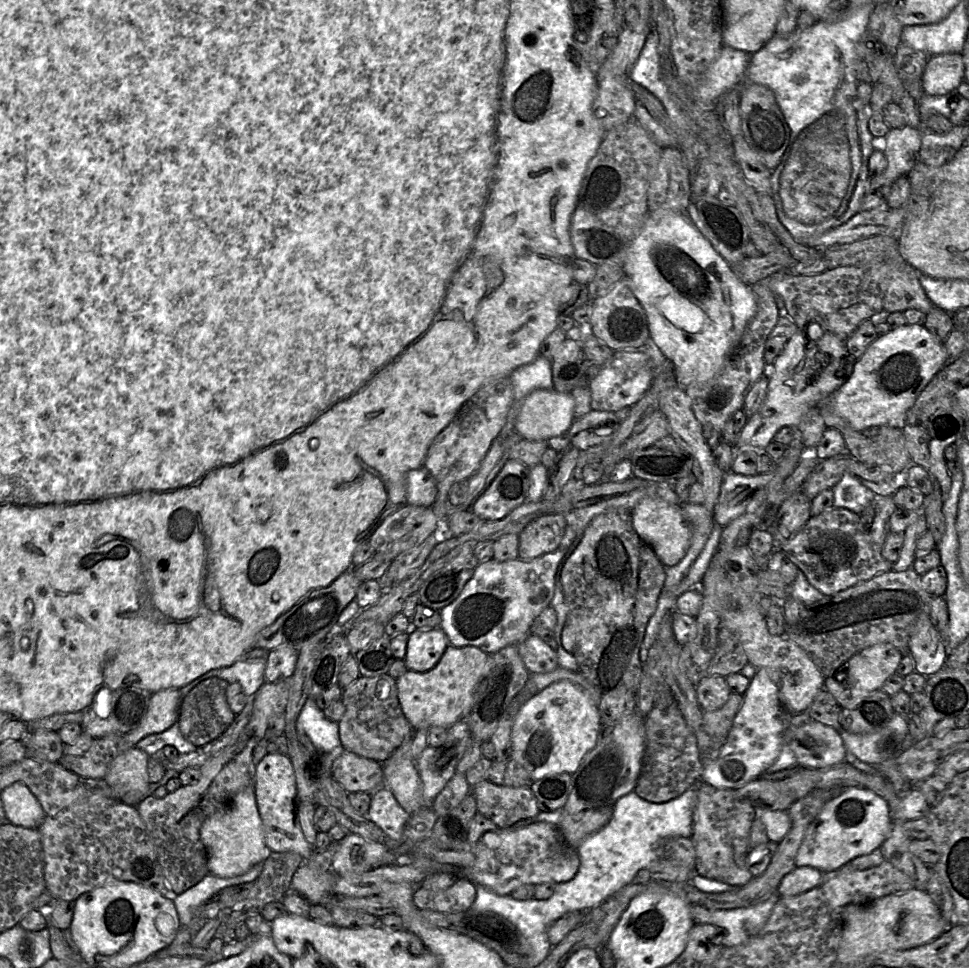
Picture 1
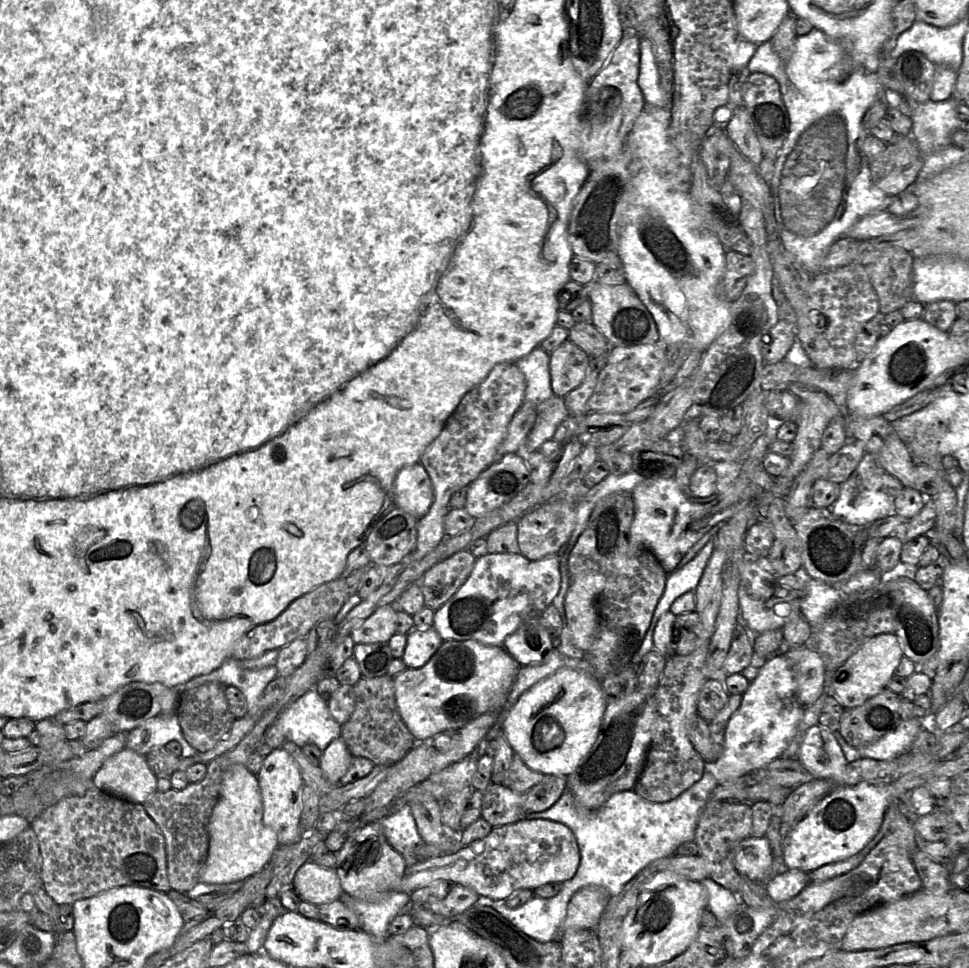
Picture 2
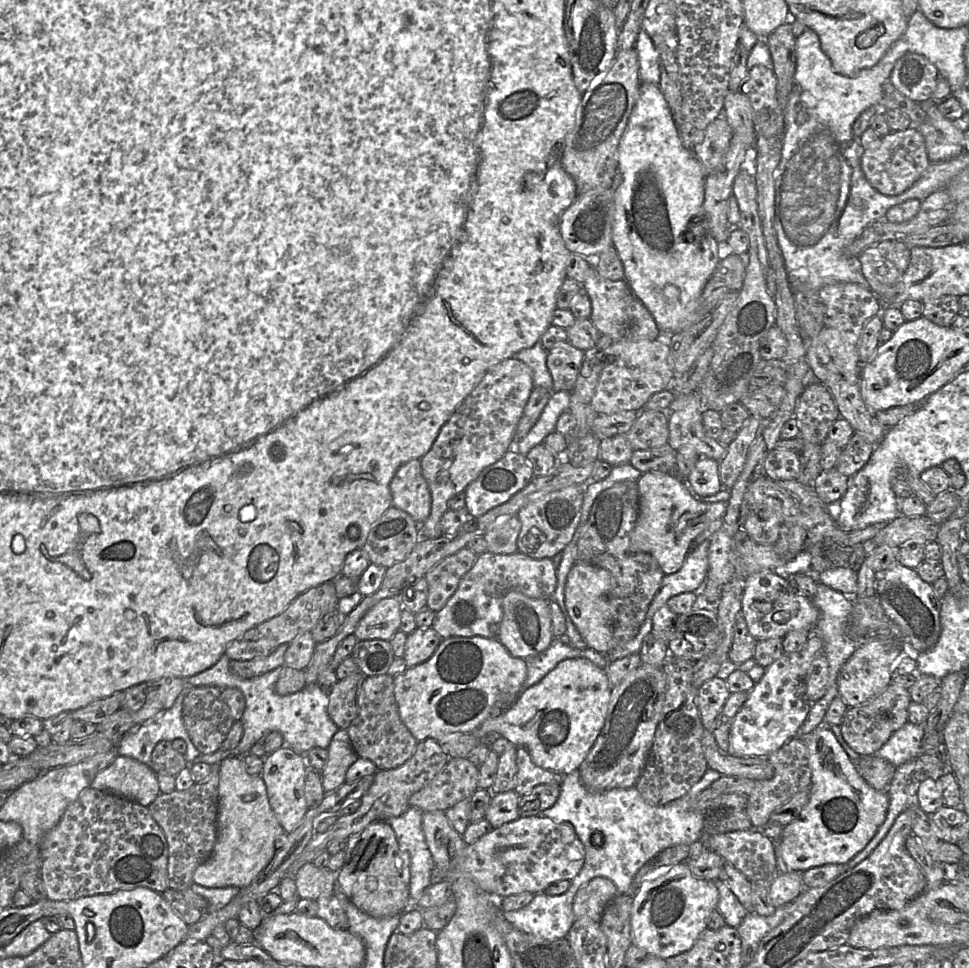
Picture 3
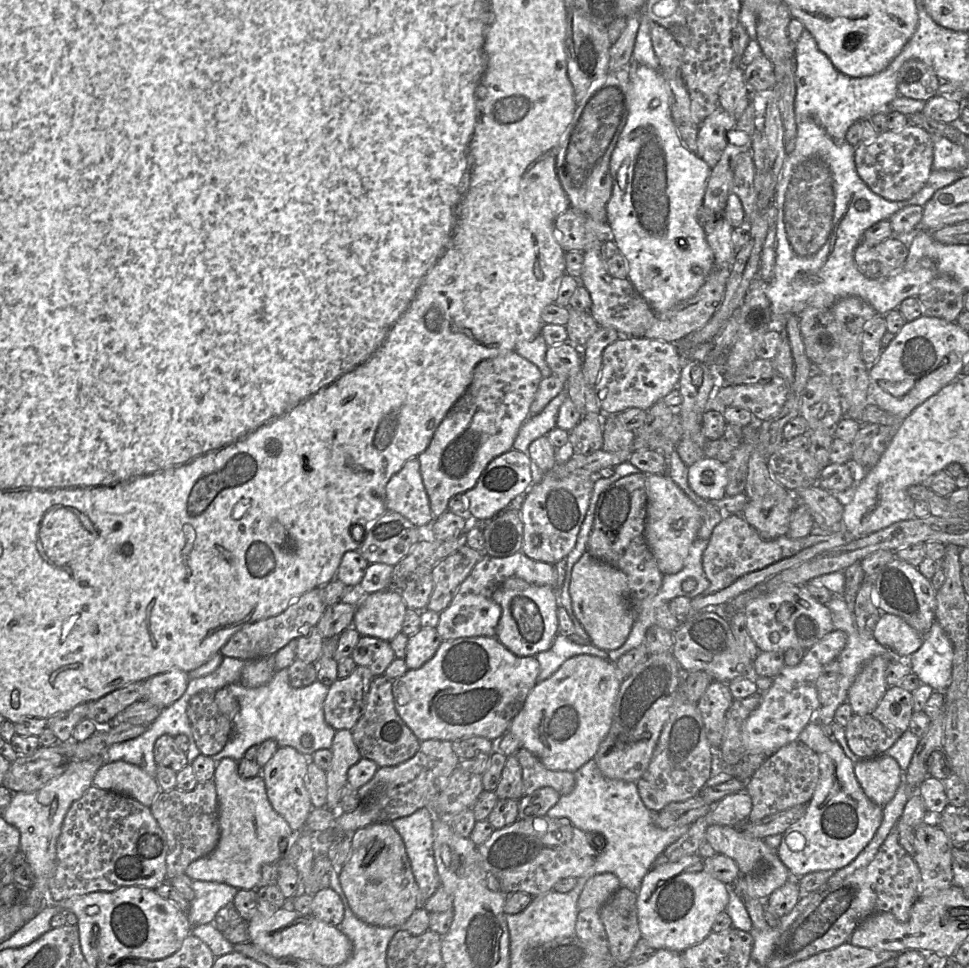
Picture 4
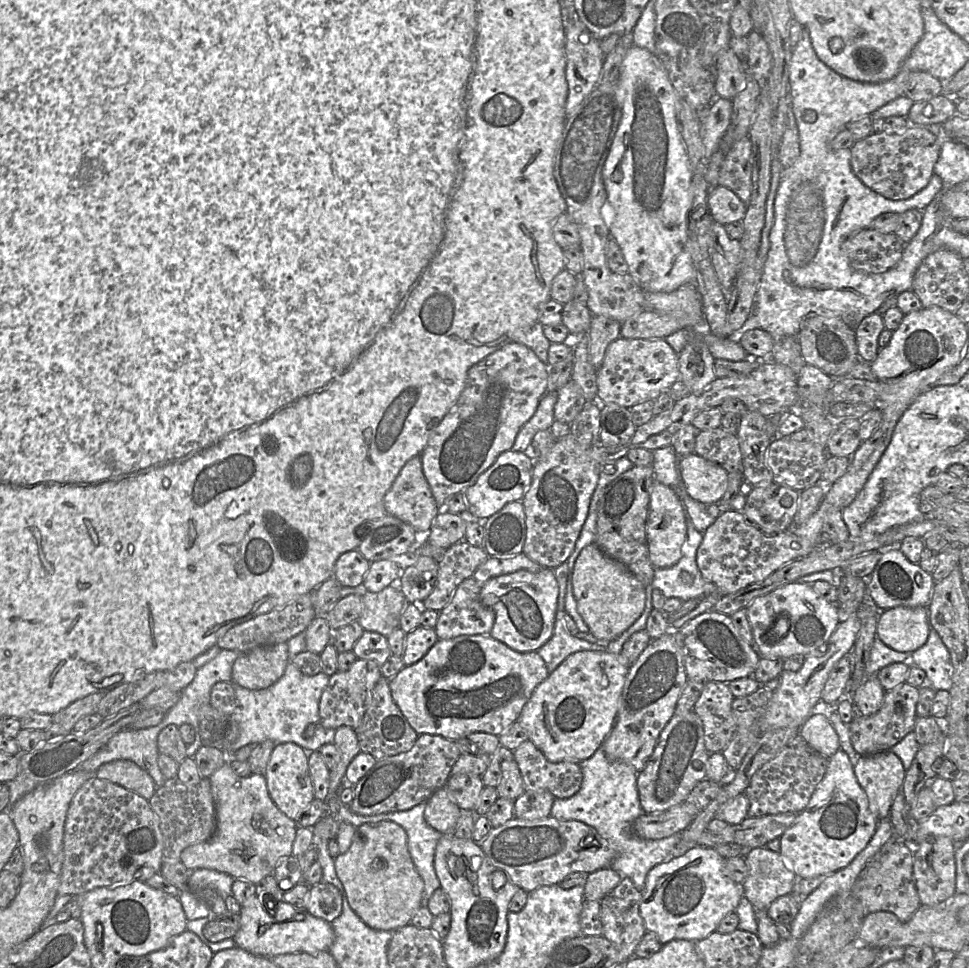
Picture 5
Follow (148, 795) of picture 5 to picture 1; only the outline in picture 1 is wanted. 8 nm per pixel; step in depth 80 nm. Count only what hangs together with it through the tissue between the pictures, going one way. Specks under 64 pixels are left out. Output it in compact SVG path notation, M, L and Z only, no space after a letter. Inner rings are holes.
M137 747L121 752L109 765L104 780L123 803L137 806L147 797L149 755Z

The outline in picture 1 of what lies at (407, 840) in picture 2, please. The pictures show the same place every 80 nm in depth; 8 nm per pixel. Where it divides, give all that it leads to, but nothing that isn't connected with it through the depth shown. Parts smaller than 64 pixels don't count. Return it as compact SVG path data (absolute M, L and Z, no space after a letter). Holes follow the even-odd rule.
M388 787L381 788L371 796L369 811L364 816L374 822L391 839L401 840L411 815L399 804Z

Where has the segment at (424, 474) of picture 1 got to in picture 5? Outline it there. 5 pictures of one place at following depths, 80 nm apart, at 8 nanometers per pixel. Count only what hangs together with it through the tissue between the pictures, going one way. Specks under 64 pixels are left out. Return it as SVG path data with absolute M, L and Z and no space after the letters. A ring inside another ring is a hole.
M413 456L403 466L391 488L384 496L386 514L395 516L410 524L417 533L428 533L440 507L437 504L430 485L424 475L421 456Z

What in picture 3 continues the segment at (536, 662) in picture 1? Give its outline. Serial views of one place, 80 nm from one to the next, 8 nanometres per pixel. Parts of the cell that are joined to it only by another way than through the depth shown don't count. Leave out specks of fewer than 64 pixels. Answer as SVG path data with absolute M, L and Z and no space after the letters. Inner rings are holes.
M518 591L508 592L502 601L503 619L497 639L514 657L528 659L545 651L552 643L552 619L550 601L531 598Z

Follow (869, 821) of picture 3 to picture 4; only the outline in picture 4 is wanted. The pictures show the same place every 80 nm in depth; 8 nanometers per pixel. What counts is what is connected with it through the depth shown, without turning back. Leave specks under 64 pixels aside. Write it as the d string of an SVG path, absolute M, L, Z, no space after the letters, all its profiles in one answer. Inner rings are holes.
M833 740L830 749L819 755L819 781L804 815L793 823L782 835L776 854L789 870L792 878L800 878L816 871L837 871L850 864L869 844L883 819L883 808L875 804L864 793L854 772L854 762Z

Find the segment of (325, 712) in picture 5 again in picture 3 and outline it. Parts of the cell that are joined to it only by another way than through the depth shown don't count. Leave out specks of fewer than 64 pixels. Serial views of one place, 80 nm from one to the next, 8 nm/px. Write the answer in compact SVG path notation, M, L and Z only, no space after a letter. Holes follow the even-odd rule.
M357 671L338 680L328 693L328 715L340 729L347 729L358 714L357 699L365 676Z

